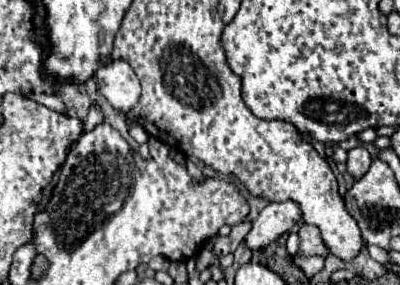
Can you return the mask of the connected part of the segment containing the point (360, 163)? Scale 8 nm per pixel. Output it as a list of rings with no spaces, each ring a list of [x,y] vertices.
[[[356,146],[356,148],[348,150],[348,162],[346,162],[346,166],[348,166],[348,172],[350,172],[356,180],[366,174],[366,170],[370,168],[370,162],[372,162],[372,158],[370,158],[370,154],[368,154],[366,148]]]

